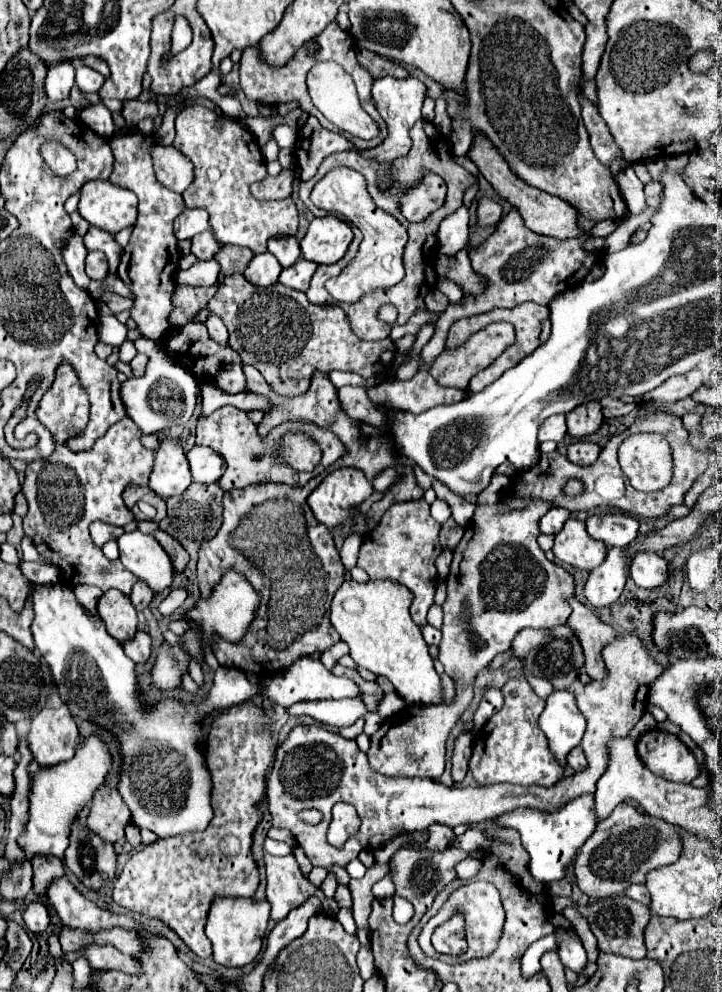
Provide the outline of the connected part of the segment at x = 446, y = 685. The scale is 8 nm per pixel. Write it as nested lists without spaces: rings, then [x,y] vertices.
[[[445,673],[440,674],[443,686],[443,701],[445,703],[453,701],[456,696],[454,681]]]

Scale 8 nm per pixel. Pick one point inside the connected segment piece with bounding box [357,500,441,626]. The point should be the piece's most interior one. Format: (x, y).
(403, 548)

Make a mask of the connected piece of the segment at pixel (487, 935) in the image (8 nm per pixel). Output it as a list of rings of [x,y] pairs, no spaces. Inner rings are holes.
[[[469,882],[465,886],[459,886],[457,890],[451,892],[451,896],[447,898],[447,902],[443,904],[443,908],[425,924],[421,936],[419,936],[419,946],[423,948],[423,952],[427,956],[433,958],[445,958],[451,964],[457,962],[465,962],[472,958],[487,957],[499,944],[499,936],[501,936],[501,928],[503,928],[503,920],[505,920],[505,912],[499,900],[499,890],[489,884],[489,882]],[[455,908],[463,908],[463,914],[467,916],[467,952],[463,956],[445,956],[445,954],[437,954],[431,946],[431,934],[439,924],[443,924],[443,920],[447,920],[447,916],[451,916],[451,912],[455,912]]]

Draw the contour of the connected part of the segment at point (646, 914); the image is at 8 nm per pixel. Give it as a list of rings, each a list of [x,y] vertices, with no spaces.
[[[611,896],[581,908],[583,916],[589,920],[591,932],[597,936],[599,948],[603,952],[613,952],[627,958],[645,958],[645,944],[643,944],[643,930],[651,918],[651,910],[631,898],[625,896]]]

